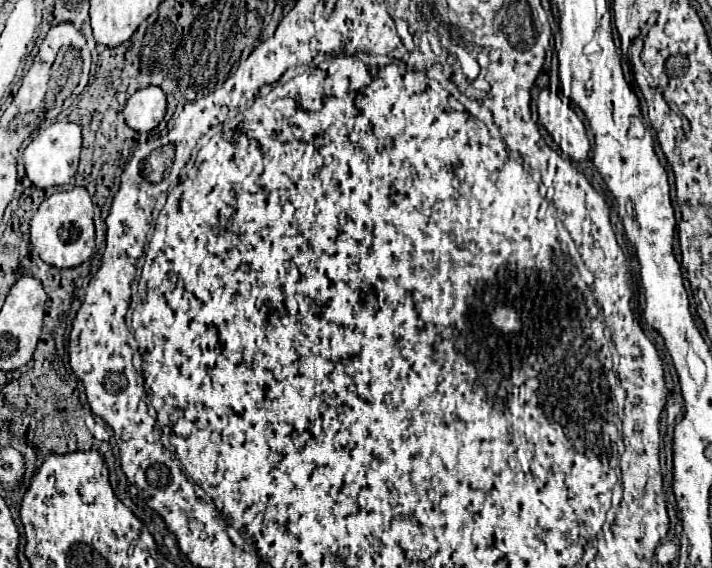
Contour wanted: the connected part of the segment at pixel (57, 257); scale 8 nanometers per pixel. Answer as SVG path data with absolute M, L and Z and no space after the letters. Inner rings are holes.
M86 188L56 192L42 200L30 222L30 242L34 252L38 252L46 264L52 264L56 268L74 268L86 262L94 250L92 208L92 198Z

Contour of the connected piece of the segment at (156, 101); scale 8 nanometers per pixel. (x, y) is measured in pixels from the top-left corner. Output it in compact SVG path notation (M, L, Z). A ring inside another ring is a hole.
M148 86L130 96L124 108L126 124L136 132L150 132L156 128L166 112L166 96L158 86Z

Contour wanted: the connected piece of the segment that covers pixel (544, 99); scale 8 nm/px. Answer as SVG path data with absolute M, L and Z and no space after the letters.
M553 52L551 66L549 69L549 85L544 88L536 101L539 123L542 124L548 134L554 138L554 142L560 146L562 154L580 162L580 160L586 160L586 156L589 155L591 150L591 143L586 134L586 128L584 122L576 116L571 101L566 96L559 97L559 76L558 76L558 56L557 52Z

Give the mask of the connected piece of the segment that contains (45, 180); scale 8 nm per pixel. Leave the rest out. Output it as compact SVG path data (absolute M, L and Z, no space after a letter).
M58 120L52 126L38 132L38 136L26 146L24 150L24 166L26 176L36 188L50 188L50 186L62 186L68 184L70 178L76 174L78 158L82 148L82 130L76 122L70 120Z

